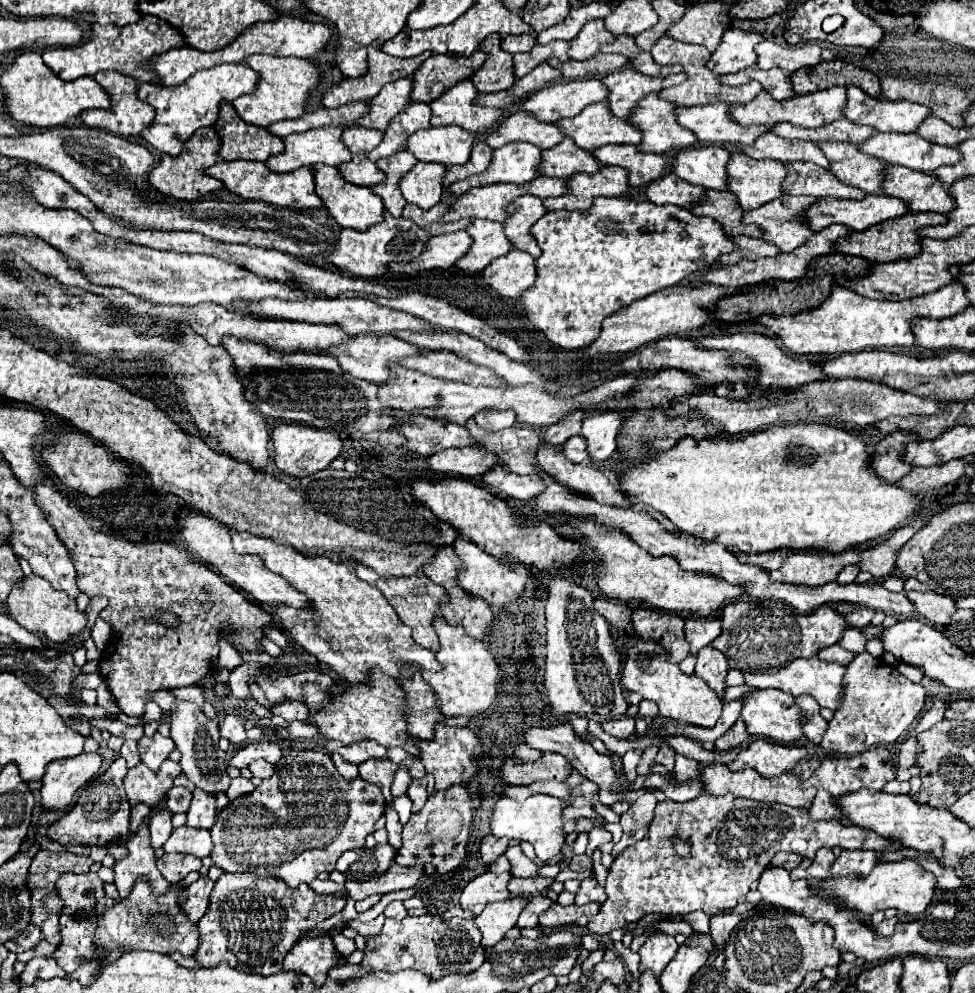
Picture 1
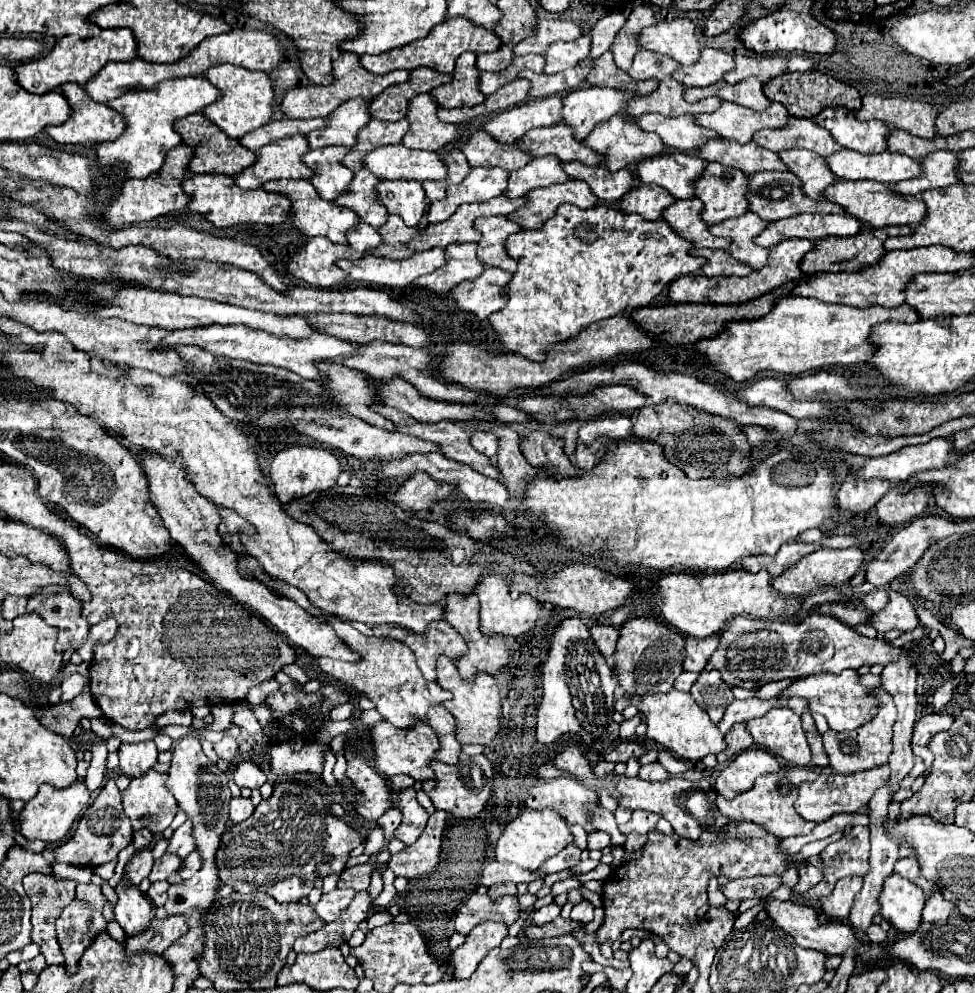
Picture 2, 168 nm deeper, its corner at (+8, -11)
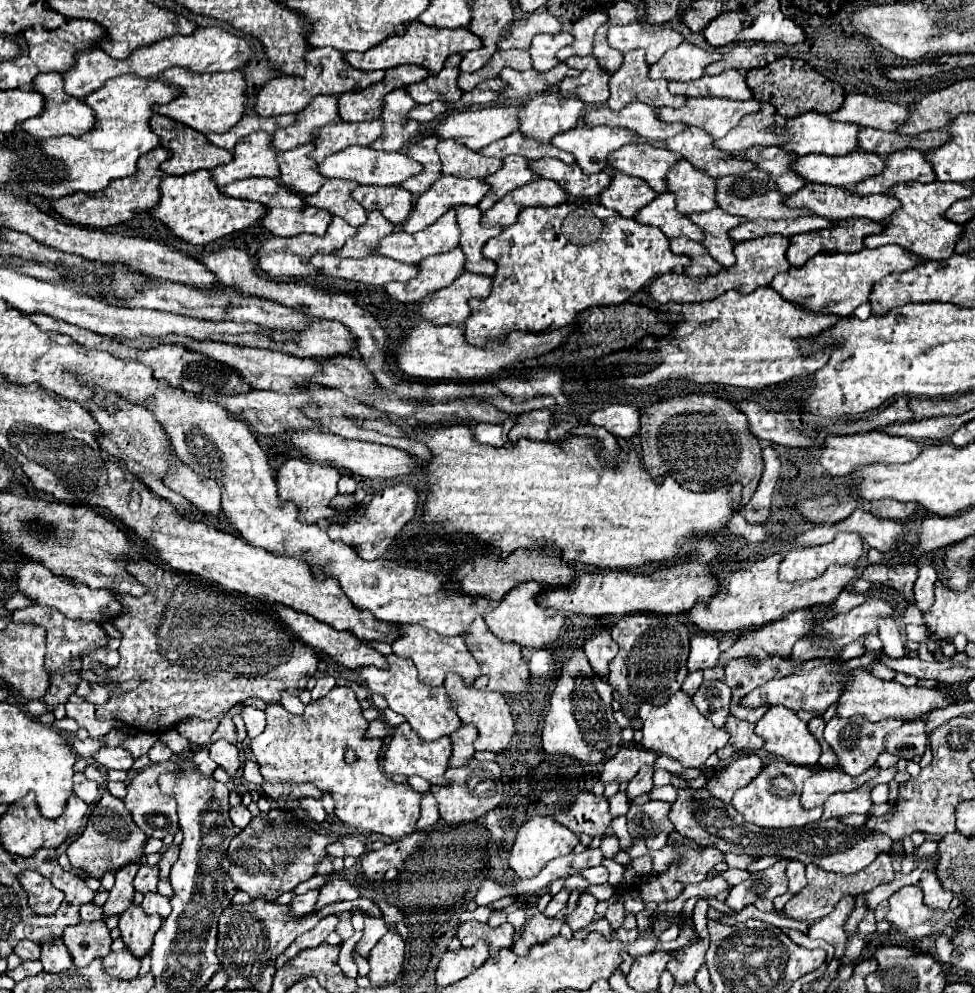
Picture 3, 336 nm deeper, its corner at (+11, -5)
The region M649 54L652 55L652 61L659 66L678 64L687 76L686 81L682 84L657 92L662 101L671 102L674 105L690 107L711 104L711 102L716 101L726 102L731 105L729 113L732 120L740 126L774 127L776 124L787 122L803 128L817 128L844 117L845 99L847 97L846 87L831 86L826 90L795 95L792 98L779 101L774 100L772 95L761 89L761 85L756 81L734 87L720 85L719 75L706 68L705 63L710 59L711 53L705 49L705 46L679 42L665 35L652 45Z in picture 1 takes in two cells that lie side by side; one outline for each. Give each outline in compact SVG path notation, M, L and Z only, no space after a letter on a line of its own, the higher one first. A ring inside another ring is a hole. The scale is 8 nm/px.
M665 35L660 37L659 41L652 45L649 54L652 55L652 61L656 62L659 66L678 64L683 68L683 72L687 76L686 81L682 82L682 84L671 86L671 88L657 92L658 97L662 101L689 107L711 104L711 102L716 101L726 102L728 105L735 105L750 102L750 100L753 100L761 92L761 85L756 81L734 87L720 85L719 75L712 73L712 71L706 68L705 63L710 59L711 53L705 49L705 46L679 42Z
M831 86L826 90L811 92L805 95L795 95L782 101L774 100L772 95L761 89L761 92L747 103L731 105L730 116L740 126L766 126L787 122L803 128L817 128L832 123L836 119L844 117L845 99L847 97L846 87Z

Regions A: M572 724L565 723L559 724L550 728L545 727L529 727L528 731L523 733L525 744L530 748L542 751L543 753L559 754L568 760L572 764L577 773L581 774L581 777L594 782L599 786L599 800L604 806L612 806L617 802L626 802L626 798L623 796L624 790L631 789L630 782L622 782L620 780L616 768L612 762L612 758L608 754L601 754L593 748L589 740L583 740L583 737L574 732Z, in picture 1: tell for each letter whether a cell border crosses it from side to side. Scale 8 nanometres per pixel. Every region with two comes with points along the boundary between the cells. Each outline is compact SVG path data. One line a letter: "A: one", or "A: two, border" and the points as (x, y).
A: one

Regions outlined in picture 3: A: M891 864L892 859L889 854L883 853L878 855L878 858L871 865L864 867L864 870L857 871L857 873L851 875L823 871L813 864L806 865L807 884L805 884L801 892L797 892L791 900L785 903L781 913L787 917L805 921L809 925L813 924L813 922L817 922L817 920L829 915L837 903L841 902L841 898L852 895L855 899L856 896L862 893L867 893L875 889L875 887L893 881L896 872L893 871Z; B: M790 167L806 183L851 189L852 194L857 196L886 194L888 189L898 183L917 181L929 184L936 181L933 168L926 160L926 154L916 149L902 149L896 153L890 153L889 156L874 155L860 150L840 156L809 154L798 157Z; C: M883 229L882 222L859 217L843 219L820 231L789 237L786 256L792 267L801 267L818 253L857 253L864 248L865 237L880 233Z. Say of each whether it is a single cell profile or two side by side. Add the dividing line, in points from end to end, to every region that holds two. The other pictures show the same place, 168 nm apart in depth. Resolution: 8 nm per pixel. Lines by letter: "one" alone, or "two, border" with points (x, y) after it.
A: one
B: two, border (886, 156), (886, 165), (879, 174), (863, 178), (851, 189)
C: one

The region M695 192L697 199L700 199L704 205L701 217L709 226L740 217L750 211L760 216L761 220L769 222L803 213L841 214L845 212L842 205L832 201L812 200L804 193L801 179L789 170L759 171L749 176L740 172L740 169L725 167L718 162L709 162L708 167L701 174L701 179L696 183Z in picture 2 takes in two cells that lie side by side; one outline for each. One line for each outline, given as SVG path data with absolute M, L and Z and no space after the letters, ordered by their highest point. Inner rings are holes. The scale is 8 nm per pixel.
M709 162L696 183L695 192L704 205L701 217L709 226L750 212L749 175L740 169Z
M789 170L784 171L759 171L749 176L749 209L765 221L779 221L786 217L799 216L803 213L821 213L821 214L841 214L844 213L844 207L832 201L812 200L804 193L801 179L797 178Z

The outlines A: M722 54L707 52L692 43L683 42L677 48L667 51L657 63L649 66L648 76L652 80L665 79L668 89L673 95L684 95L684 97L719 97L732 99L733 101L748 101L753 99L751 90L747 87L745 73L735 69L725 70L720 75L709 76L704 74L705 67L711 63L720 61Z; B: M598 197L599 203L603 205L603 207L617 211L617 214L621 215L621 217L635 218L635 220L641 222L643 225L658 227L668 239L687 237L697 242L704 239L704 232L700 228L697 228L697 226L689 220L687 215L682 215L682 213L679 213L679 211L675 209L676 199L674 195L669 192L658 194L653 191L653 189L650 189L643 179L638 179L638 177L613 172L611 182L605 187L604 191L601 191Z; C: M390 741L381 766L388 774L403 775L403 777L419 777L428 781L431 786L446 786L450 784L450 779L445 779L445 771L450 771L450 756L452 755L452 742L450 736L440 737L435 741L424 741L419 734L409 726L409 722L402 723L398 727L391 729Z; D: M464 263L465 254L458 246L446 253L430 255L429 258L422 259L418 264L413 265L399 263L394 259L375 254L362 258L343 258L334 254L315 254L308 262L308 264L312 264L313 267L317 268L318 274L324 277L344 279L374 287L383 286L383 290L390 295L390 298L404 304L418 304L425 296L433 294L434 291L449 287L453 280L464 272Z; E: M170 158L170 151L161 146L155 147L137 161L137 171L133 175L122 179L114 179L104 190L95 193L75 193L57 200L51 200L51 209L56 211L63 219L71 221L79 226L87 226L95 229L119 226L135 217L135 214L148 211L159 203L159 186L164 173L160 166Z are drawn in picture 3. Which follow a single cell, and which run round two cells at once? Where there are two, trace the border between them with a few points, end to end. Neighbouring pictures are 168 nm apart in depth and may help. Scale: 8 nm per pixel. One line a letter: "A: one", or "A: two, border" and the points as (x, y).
A: two, border (703, 73), (698, 78), (692, 80), (671, 80), (668, 82)
B: two, border (658, 194), (645, 206), (634, 217)
C: one
D: two, border (416, 264), (417, 271), (415, 276), (404, 282), (387, 282), (383, 286)
E: one

